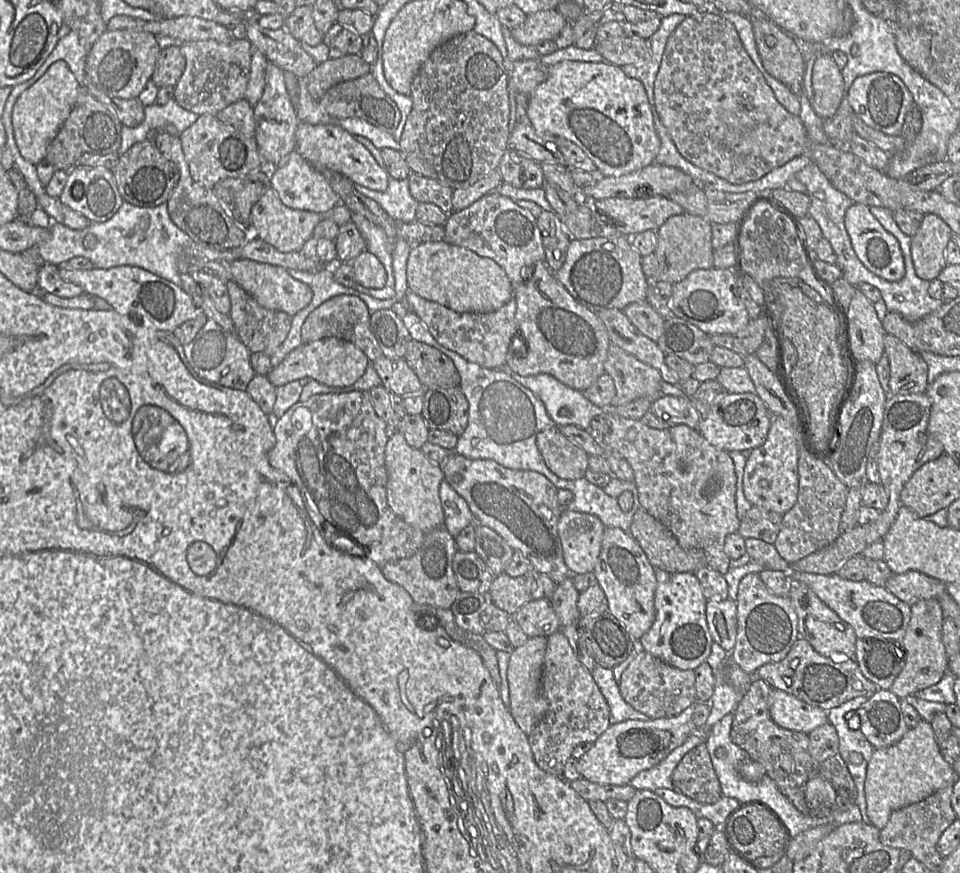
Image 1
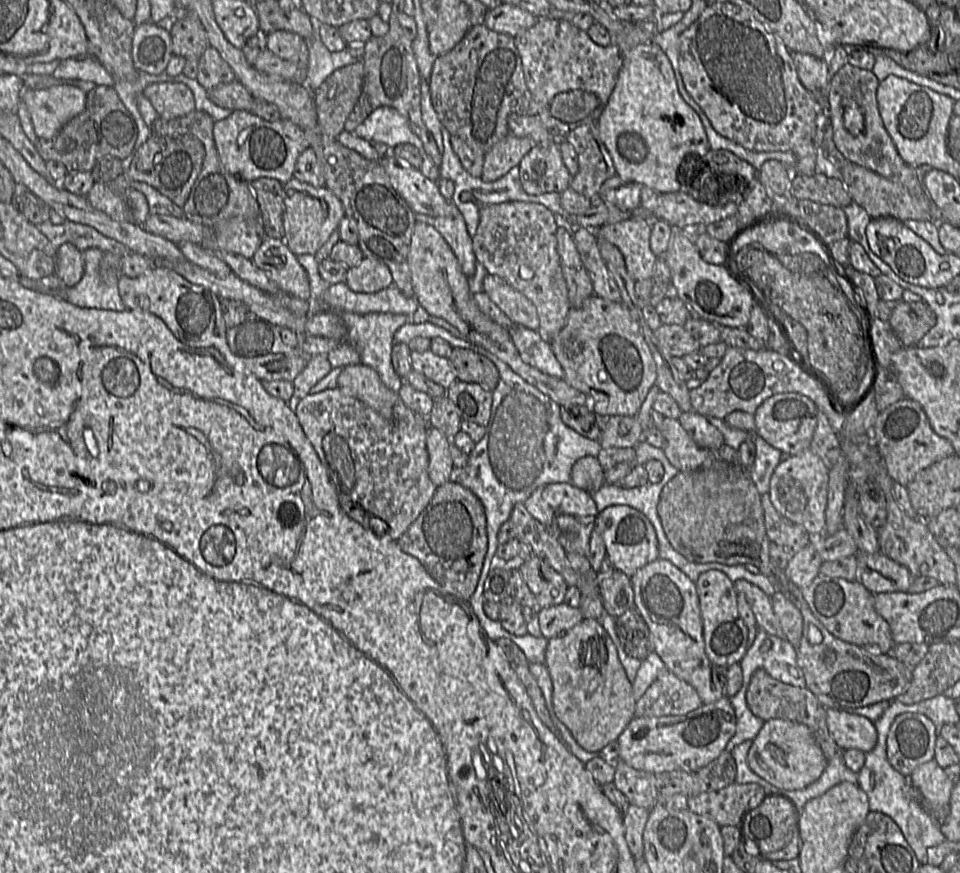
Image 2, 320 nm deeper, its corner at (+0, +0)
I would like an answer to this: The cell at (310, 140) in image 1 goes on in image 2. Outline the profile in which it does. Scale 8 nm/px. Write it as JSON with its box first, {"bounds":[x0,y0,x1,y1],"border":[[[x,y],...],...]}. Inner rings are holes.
{"bounds":[380,150,452,217],"border":[[[392,150],[390,154],[380,157],[380,159],[392,187],[406,201],[414,213],[424,214],[431,217],[440,217],[445,214],[448,204],[452,201],[448,201],[442,196],[437,186],[437,182],[431,181],[425,177],[420,170],[407,165],[401,159],[395,157],[392,154]]]}

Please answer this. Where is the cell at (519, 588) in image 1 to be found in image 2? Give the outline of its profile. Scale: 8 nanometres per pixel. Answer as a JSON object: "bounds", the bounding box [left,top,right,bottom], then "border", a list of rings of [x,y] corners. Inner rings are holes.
{"bounds":[518,556,568,609],"border":[[[533,556],[528,561],[518,562],[518,571],[535,596],[539,609],[563,603],[568,585],[547,561]]]}

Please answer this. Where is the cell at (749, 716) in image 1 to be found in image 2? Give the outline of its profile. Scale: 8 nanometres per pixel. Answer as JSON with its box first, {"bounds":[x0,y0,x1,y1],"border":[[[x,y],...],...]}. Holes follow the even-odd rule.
{"bounds":[746,669,841,761],"border":[[[758,669],[751,677],[746,691],[746,701],[751,712],[764,721],[782,719],[806,725],[828,761],[841,750],[829,733],[826,722],[827,708],[809,689],[785,684],[772,678],[764,669]]]}

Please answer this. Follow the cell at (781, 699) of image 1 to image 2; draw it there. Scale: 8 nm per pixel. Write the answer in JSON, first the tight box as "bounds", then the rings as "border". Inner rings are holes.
{"bounds":[827,709,877,752],"border":[[[827,709],[827,727],[841,750],[870,752],[877,743],[877,731],[871,720],[844,710]]]}

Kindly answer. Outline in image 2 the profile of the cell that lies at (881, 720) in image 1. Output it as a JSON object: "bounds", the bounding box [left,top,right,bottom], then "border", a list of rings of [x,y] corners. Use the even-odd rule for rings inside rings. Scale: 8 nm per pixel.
{"bounds":[886,713,938,776],"border":[[[904,713],[895,718],[886,739],[887,759],[903,776],[934,759],[938,729],[923,714]]]}

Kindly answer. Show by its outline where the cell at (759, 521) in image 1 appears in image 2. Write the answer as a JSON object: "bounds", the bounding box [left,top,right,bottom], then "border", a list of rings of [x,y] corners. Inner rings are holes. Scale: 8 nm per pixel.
{"bounds":[761,493,814,557],"border":[[[768,493],[761,495],[761,504],[768,539],[781,547],[789,557],[795,555],[812,541],[814,536],[802,526],[782,516],[774,508]]]}

